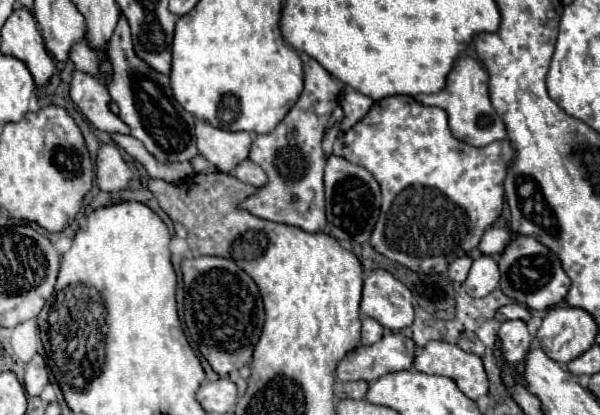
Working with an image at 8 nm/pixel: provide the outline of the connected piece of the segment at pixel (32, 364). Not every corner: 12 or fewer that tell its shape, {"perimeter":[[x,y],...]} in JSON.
{"perimeter":[[35,355],[25,369],[25,391],[41,395],[49,381],[41,355]]}

